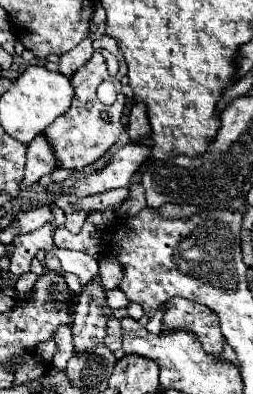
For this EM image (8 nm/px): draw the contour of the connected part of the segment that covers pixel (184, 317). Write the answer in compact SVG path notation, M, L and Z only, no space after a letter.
M183 298L167 300L163 314L163 332L173 332L173 330L193 332L207 354L221 356L223 352L225 338L219 330L219 318L207 306Z

